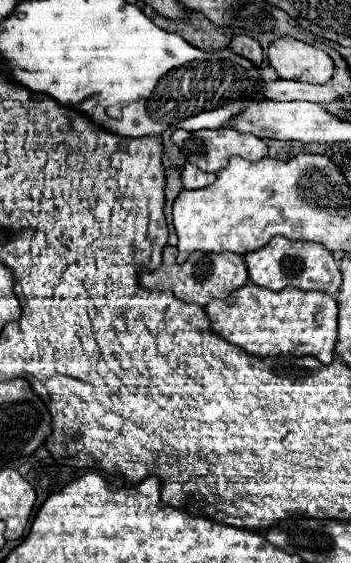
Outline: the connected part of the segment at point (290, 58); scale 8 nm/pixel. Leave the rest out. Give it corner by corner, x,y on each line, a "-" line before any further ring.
282,36
270,44
268,60
278,76
286,80
326,84
334,72
334,62
324,50
290,36

